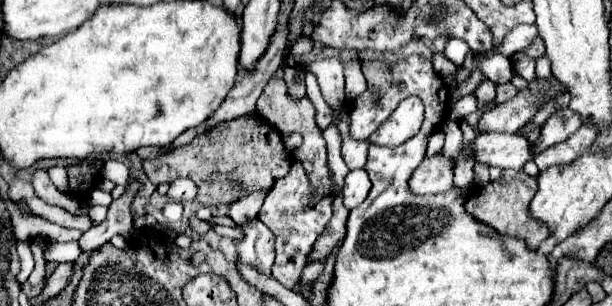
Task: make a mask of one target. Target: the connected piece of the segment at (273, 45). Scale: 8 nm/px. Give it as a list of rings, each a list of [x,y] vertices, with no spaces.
[[[288,28],[274,32],[266,52],[260,56],[260,60],[254,64],[248,76],[240,78],[240,82],[230,90],[228,100],[224,100],[222,106],[216,110],[216,114],[212,114],[212,118],[208,118],[206,122],[218,124],[218,122],[240,118],[248,114],[250,110],[254,110],[256,100],[262,94],[264,86],[274,76],[274,72],[280,68],[282,54],[286,48],[286,38],[288,38]]]

